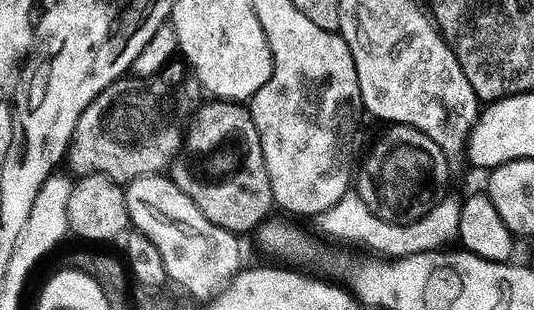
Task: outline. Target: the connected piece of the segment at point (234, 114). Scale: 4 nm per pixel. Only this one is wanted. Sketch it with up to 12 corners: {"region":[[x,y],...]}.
{"region":[[252,110],[197,112],[173,183],[211,225],[254,234],[275,204]]}

